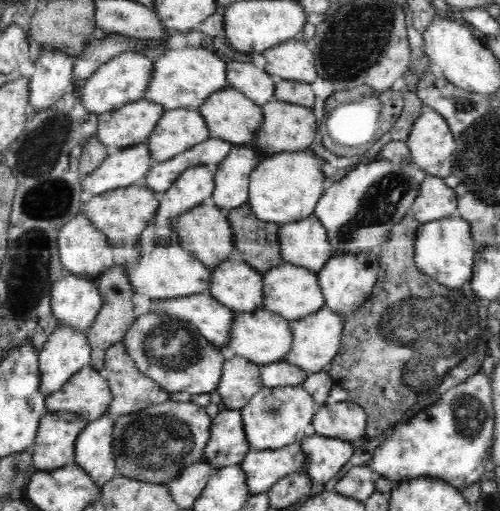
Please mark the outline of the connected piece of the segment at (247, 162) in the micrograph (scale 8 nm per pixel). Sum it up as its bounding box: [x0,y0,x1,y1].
[209,145,259,210]

